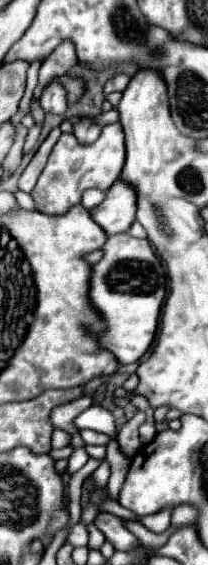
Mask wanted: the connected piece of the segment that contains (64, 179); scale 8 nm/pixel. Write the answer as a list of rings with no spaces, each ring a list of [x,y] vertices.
[[[120,122],[104,126],[100,138],[90,146],[78,144],[74,134],[62,134],[48,158],[44,172],[38,178],[36,188],[30,192],[38,204],[38,210],[50,216],[64,214],[68,212],[68,208],[82,200],[82,194],[88,188],[98,188],[106,192],[122,172],[124,154],[124,132]]]

